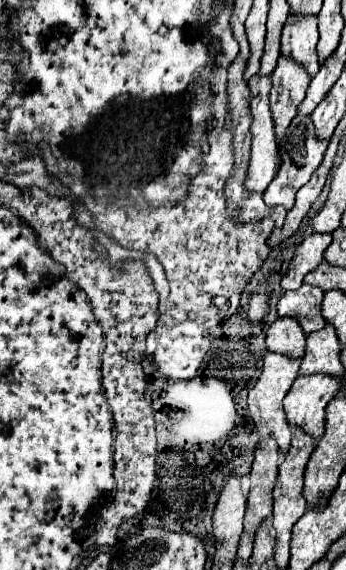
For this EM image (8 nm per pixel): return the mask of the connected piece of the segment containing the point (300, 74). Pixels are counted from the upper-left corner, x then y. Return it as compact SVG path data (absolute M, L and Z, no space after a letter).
M283 55L279 57L279 63L271 75L271 93L269 93L277 145L281 143L289 123L297 115L297 105L305 99L309 81L311 79L305 75L305 71L301 71L301 67L297 67L297 63L285 59Z

